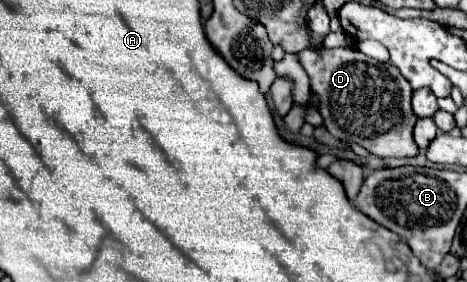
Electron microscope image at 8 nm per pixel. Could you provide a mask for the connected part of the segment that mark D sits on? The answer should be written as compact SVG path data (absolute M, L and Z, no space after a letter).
M308 47L306 51L298 53L298 61L310 77L312 93L316 93L318 97L318 107L320 107L318 111L324 119L324 127L336 139L344 143L348 141L358 143L378 157L416 157L418 155L418 145L414 143L414 137L412 137L412 129L418 119L410 107L412 87L406 83L406 79L402 79L398 67L394 67L392 63L378 63L354 49L314 51L312 47Z

